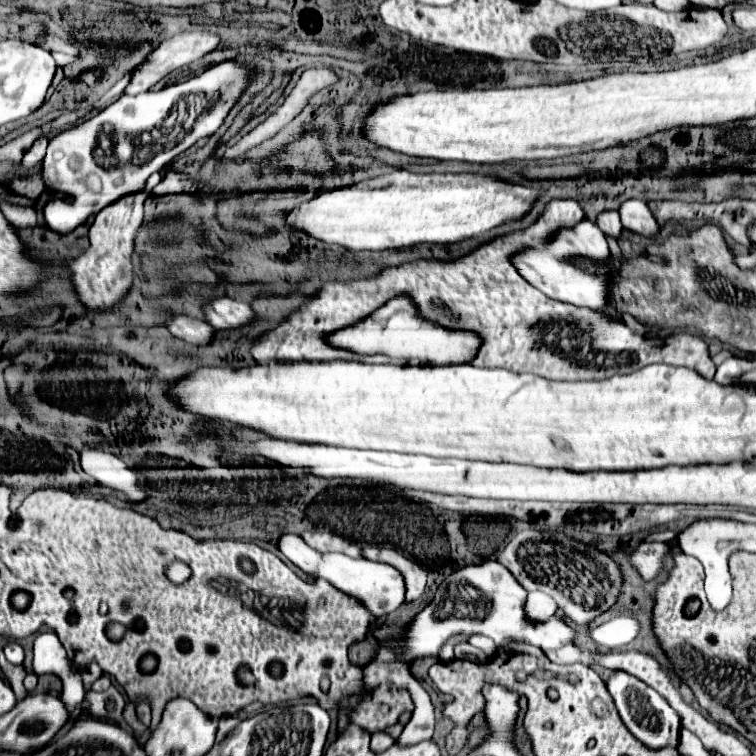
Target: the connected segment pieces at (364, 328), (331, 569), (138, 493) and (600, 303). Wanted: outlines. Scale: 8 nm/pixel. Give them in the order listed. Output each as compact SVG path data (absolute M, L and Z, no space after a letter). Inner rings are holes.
M398 295L392 301L388 301L384 307L374 311L374 315L360 321L358 325L352 325L352 327L346 327L346 329L340 329L340 331L328 335L328 343L334 347L358 351L364 355L386 353L390 357L422 359L426 363L436 363L436 365L444 363L446 365L452 361L454 363L470 361L476 355L482 339L478 339L478 335L474 335L472 331L448 331L440 325L420 319L410 297Z
M282 535L278 541L278 549L304 573L322 577L328 583L332 583L336 589L360 599L368 611L372 611L376 617L386 617L394 609L398 609L404 603L404 591L406 583L402 579L402 573L396 567L390 567L388 563L376 563L370 559L352 559L342 553L326 553L320 555L318 551L310 549L298 535Z
M86 449L80 453L80 465L100 485L122 491L130 503L146 499L146 491L142 489L138 475L120 457L98 449Z
M588 219L580 221L574 229L562 229L554 235L554 239L542 247L542 249L526 249L512 257L514 267L520 271L520 275L530 281L536 289L546 293L548 297L554 297L564 303L572 303L578 307L592 307L592 309L604 309L608 305L610 297L610 285L612 285L612 269L608 267L610 249L606 243L604 233L590 223ZM586 257L596 263L596 271L584 271L578 269L572 259Z

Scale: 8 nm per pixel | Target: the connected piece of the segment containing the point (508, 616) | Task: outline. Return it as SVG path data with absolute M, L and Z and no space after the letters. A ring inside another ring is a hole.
M494 559L484 561L482 565L466 565L452 575L448 575L438 591L432 603L414 617L414 621L408 625L408 631L400 639L384 641L378 645L376 657L364 667L364 687L366 691L372 691L384 681L392 681L396 685L402 685L410 691L417 716L411 716L405 725L401 735L395 741L399 745L408 746L430 740L434 733L436 717L435 707L430 701L430 695L410 673L410 661L420 659L426 655L438 655L440 647L454 635L486 635L492 637L496 645L508 645L508 643L530 643L542 651L556 649L562 643L574 641L576 631L558 615L554 615L546 623L532 623L524 617L524 603L526 603L526 591L520 587L520 583L510 575L510 571L500 565Z

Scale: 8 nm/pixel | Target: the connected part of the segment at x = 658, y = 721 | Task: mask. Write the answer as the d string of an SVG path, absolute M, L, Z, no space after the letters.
M614 671L606 681L606 689L614 699L624 725L640 743L644 743L650 749L678 745L678 737L680 737L678 713L666 703L666 699L662 695L658 695L658 691L654 691L650 685L642 683L638 677L630 675L626 671Z

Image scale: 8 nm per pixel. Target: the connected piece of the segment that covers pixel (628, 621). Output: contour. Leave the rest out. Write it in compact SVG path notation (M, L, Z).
M616 617L596 629L590 629L590 637L606 649L618 649L634 641L640 633L640 621L636 617Z

